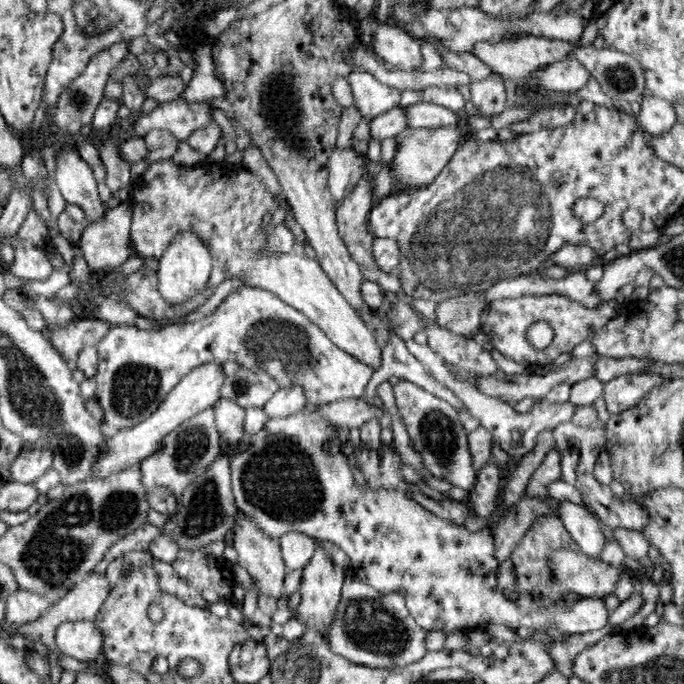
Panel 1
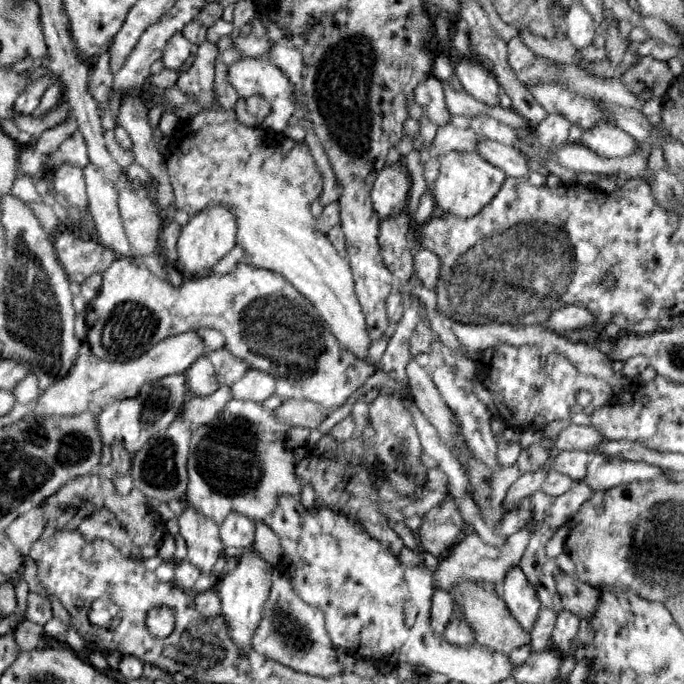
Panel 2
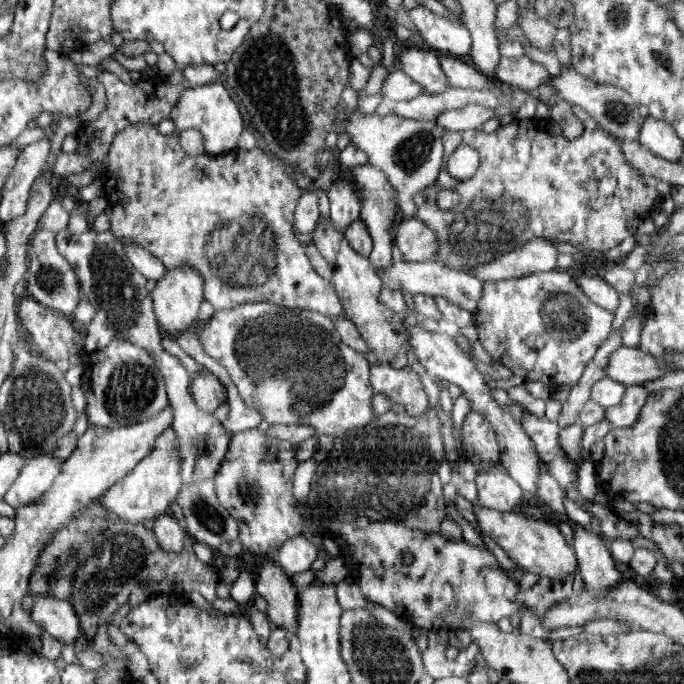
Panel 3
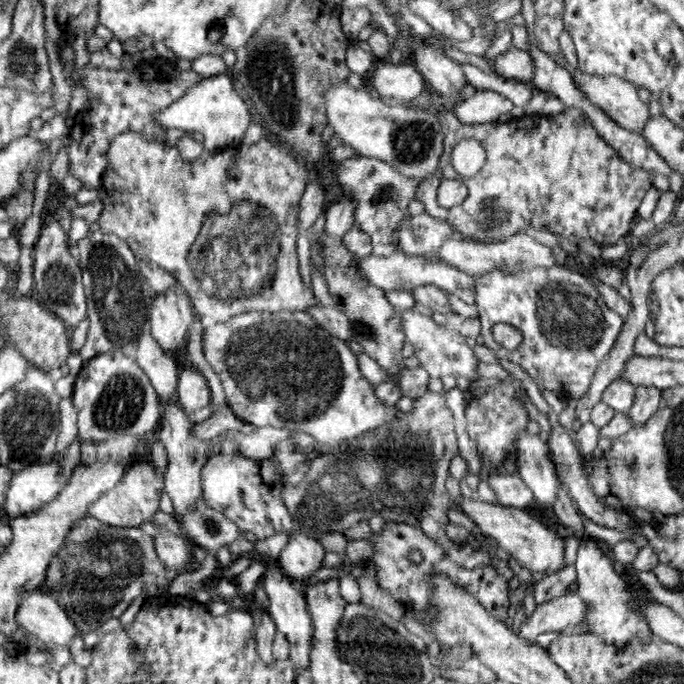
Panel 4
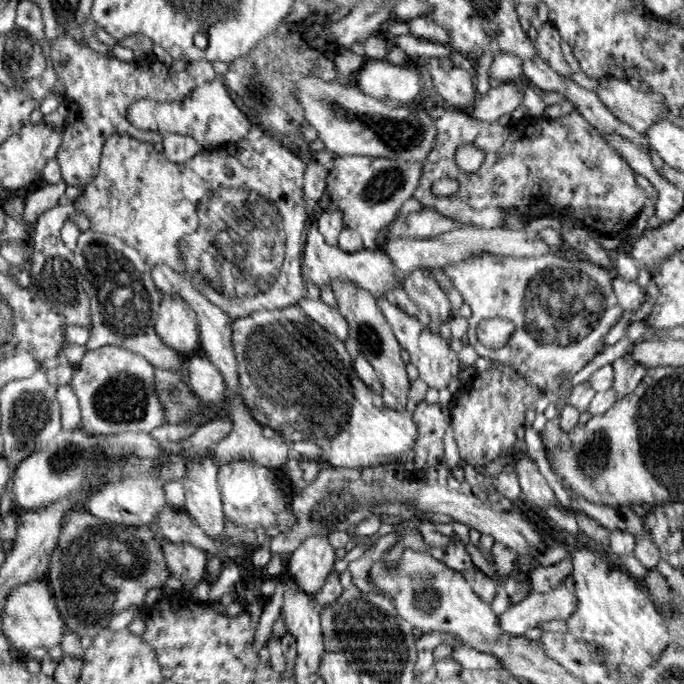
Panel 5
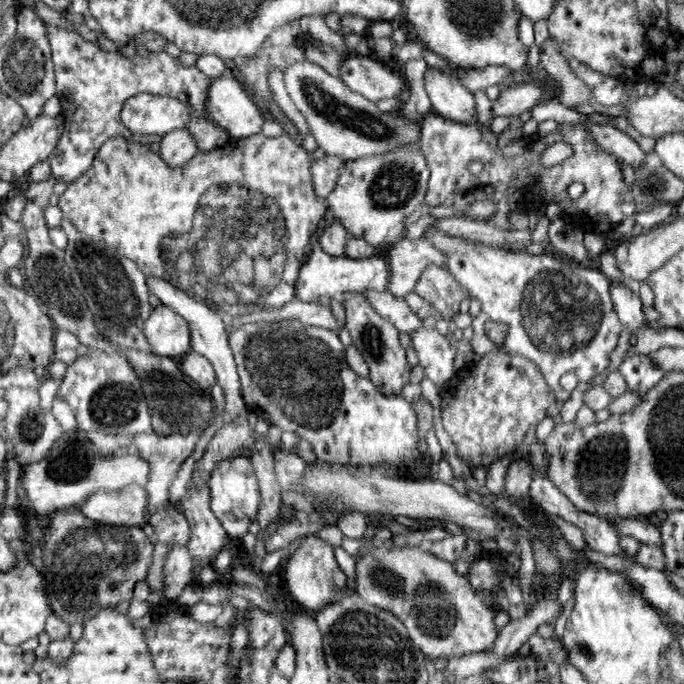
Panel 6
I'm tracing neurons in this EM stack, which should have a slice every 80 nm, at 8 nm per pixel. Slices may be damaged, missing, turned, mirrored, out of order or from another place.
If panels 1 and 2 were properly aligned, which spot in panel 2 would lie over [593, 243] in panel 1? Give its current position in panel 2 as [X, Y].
[603, 314]

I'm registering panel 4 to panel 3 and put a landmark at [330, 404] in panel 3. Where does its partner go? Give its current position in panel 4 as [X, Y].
[324, 404]

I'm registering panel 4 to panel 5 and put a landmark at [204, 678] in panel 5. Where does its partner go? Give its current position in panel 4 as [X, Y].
[192, 675]

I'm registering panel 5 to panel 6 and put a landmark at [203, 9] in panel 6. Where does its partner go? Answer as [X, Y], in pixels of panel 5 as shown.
[195, 12]

